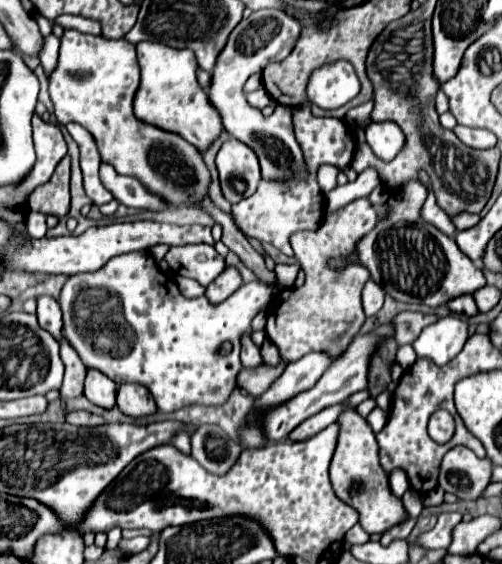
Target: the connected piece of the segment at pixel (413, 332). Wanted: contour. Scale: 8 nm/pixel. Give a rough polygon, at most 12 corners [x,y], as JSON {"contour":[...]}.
{"contour":[[404,311],[394,317],[398,345],[414,343],[438,315]]}

